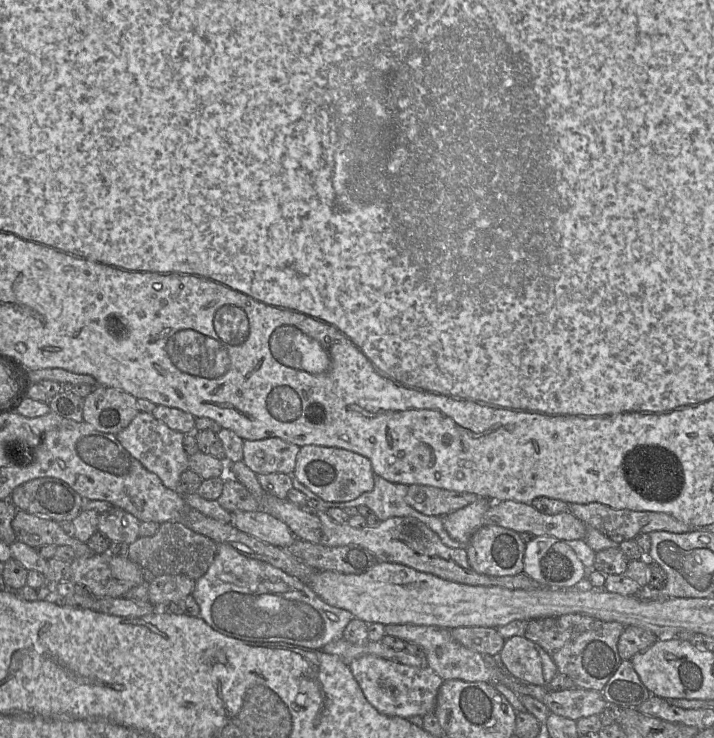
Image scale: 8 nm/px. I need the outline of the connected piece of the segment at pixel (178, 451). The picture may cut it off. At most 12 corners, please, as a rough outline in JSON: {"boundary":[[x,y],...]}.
{"boundary":[[140,411],[115,436],[168,489],[188,469],[183,433]]}

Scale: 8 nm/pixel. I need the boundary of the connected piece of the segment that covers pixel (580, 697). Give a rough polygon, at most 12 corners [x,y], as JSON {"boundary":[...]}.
{"boundary":[[548,691],[542,703],[574,721],[608,707],[601,692]]}

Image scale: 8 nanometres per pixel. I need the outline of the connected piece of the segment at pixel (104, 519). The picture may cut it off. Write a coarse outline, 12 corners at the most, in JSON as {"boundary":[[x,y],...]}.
{"boundary":[[114,507],[98,516],[98,530],[110,541],[131,544],[141,521]]}

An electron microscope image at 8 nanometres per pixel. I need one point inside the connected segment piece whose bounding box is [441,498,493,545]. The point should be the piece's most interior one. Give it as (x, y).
(460, 525)

